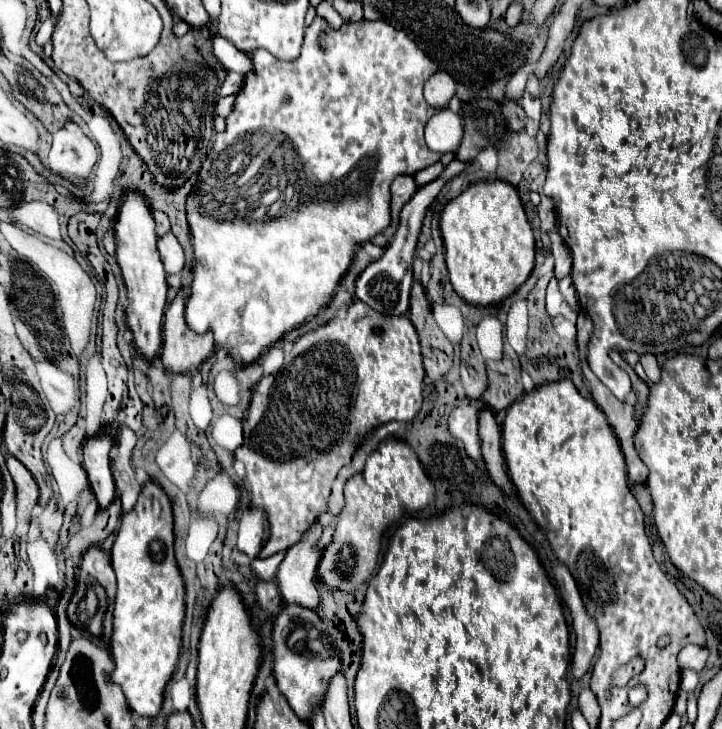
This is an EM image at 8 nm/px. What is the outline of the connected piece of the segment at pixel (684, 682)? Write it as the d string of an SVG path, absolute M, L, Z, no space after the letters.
M684 669L681 671L680 677L680 689L690 692L694 691L698 684L698 674L690 669Z

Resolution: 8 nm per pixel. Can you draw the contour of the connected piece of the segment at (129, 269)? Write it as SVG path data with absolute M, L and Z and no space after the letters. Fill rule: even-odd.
M128 189L122 197L118 215L114 217L114 239L116 239L116 261L122 269L122 277L128 289L126 319L134 335L134 347L146 357L154 359L162 343L162 317L166 307L166 273L156 249L156 227L152 209L142 191Z

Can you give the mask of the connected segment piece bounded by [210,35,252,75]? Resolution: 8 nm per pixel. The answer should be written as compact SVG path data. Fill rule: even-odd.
M220 35L212 37L212 55L214 61L220 63L226 71L234 71L240 75L246 75L252 67L250 63L250 55L244 51L238 51L232 43L226 43L224 39L220 39Z

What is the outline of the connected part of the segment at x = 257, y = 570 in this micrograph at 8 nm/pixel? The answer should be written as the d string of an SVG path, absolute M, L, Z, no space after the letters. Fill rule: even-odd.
M284 553L266 557L266 559L254 559L252 561L252 571L256 575L256 579L260 581L274 581L274 571L278 569L278 563L282 561Z

